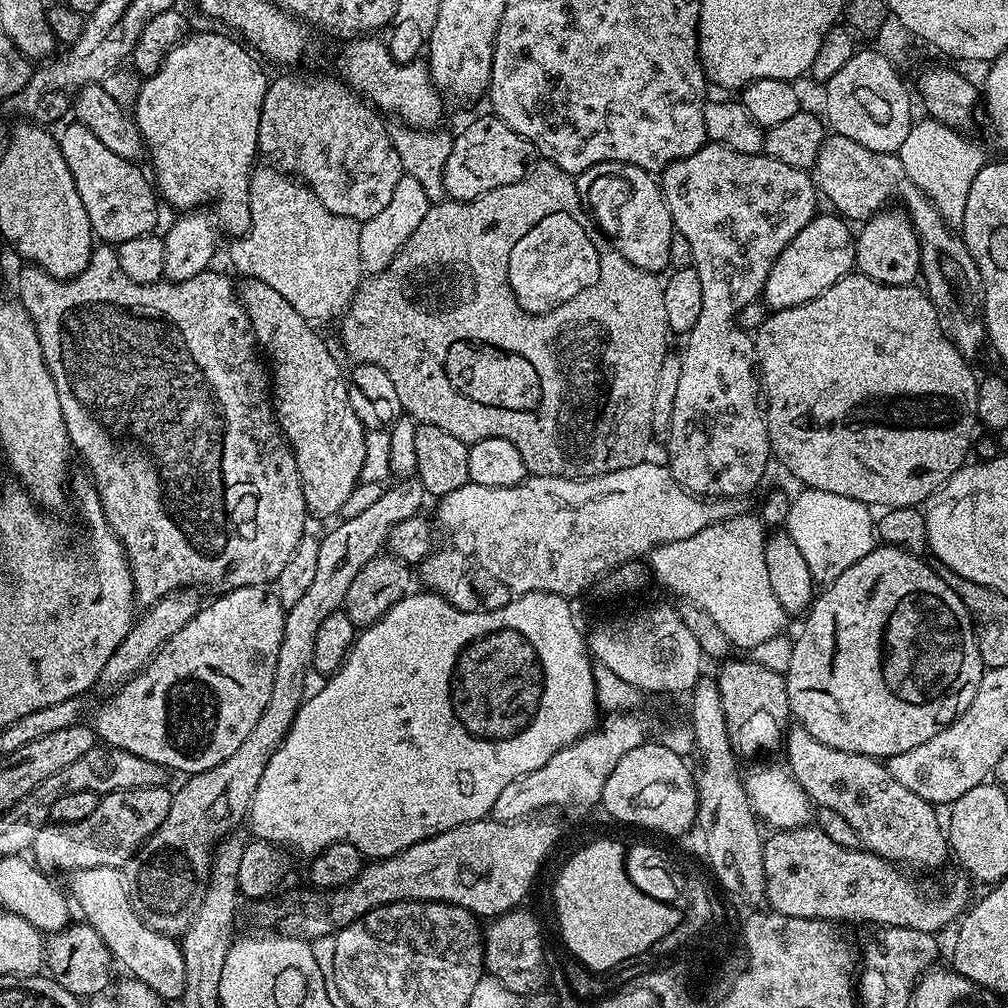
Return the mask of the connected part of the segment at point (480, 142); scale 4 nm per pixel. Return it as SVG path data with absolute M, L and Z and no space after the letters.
M495 114L487 115L470 121L460 133L455 133L444 174L445 190L451 199L473 200L498 186L510 186L510 182L518 182L528 173L533 144L510 130Z

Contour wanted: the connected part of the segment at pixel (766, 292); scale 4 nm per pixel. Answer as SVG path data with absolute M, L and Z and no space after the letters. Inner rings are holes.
M817 214L809 224L802 226L786 250L778 254L766 278L762 293L764 304L772 310L805 304L818 298L843 276L849 275L856 263L856 242L853 229L847 227L851 228L836 214Z

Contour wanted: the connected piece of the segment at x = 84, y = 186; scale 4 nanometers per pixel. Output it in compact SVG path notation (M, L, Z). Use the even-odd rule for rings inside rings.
M71 123L59 129L58 139L62 158L66 158L74 186L78 186L78 198L82 198L82 206L86 206L93 237L105 245L115 246L130 242L130 238L149 235L155 229L152 227L156 224L156 200L158 204L153 181L149 177L147 180L133 161L118 158L114 150L106 150L86 125Z

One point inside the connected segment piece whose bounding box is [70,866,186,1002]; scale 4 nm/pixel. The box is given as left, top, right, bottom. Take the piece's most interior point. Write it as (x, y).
(156, 959)

